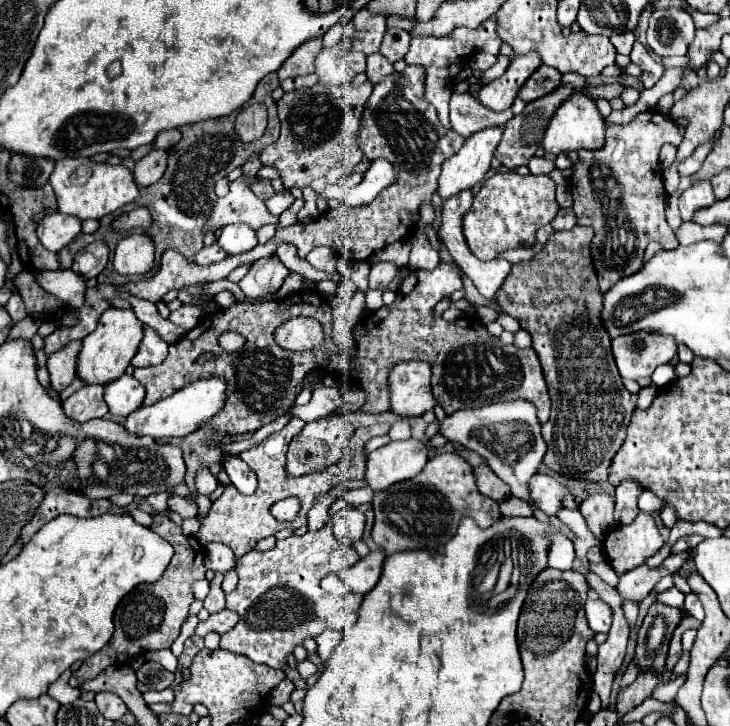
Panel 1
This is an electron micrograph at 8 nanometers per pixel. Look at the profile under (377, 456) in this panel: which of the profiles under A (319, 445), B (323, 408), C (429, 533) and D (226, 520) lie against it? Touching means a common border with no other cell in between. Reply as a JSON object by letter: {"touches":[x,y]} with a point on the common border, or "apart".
{"A":"apart","B":"apart","C":{"touches":[404,480]},"D":{"touches":[365,469]}}

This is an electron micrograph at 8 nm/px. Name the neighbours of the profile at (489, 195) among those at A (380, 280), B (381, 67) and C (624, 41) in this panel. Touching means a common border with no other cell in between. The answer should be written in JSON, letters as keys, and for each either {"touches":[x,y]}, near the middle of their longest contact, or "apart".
{"A":"apart","B":"apart","C":"apart"}

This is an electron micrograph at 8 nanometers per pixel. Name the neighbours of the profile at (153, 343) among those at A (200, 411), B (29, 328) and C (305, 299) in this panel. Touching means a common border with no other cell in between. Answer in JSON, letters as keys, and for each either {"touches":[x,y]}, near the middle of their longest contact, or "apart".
{"A":"apart","B":"apart","C":{"touches":[159,363]}}

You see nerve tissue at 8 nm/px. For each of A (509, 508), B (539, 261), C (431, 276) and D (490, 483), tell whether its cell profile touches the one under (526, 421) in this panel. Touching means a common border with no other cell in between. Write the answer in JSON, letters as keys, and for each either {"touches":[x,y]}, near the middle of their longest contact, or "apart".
{"A":{"touches":[524,500]},"B":{"touches":[544,441]},"C":{"touches":[500,402]},"D":{"touches":[500,478]}}

